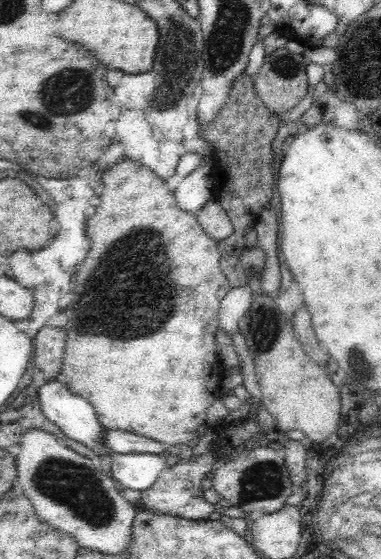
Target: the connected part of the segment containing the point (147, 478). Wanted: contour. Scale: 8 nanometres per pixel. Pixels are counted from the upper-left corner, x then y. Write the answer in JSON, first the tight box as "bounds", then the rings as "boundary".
{"bounds":[112,453,167,492],"boundary":[[[158,453],[112,454],[112,477],[122,489],[143,492],[167,468],[165,455]]]}

